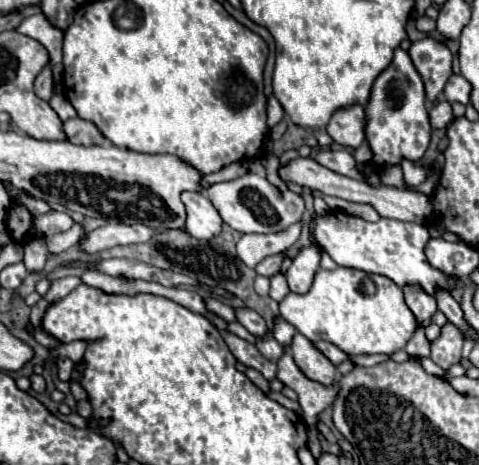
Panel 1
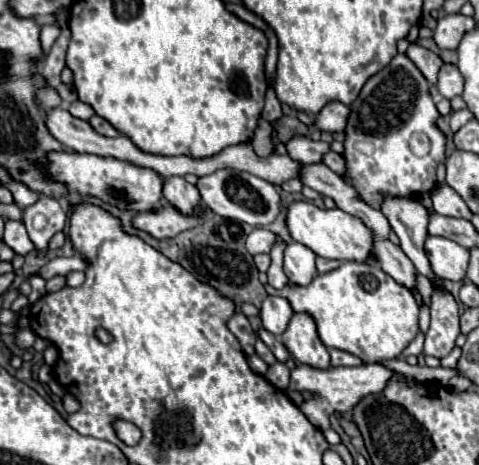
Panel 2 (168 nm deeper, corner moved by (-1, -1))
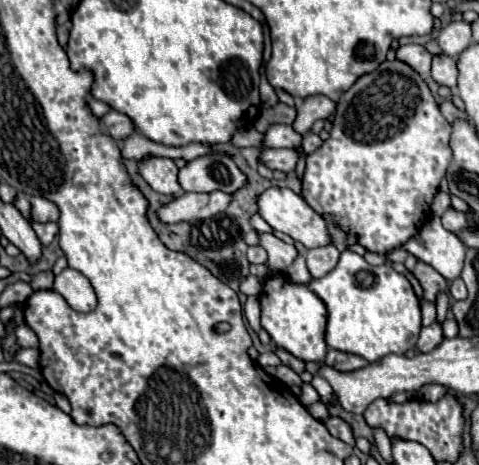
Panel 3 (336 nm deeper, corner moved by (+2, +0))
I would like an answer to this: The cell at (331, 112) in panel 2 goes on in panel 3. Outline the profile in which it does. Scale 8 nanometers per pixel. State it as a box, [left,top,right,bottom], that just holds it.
[293,95,335,133]

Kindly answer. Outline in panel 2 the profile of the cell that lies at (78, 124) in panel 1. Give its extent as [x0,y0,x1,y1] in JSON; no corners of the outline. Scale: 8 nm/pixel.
[88,116,120,138]

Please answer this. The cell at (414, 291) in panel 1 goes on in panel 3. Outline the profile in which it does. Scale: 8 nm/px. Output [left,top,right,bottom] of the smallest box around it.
[259,149,297,171]

